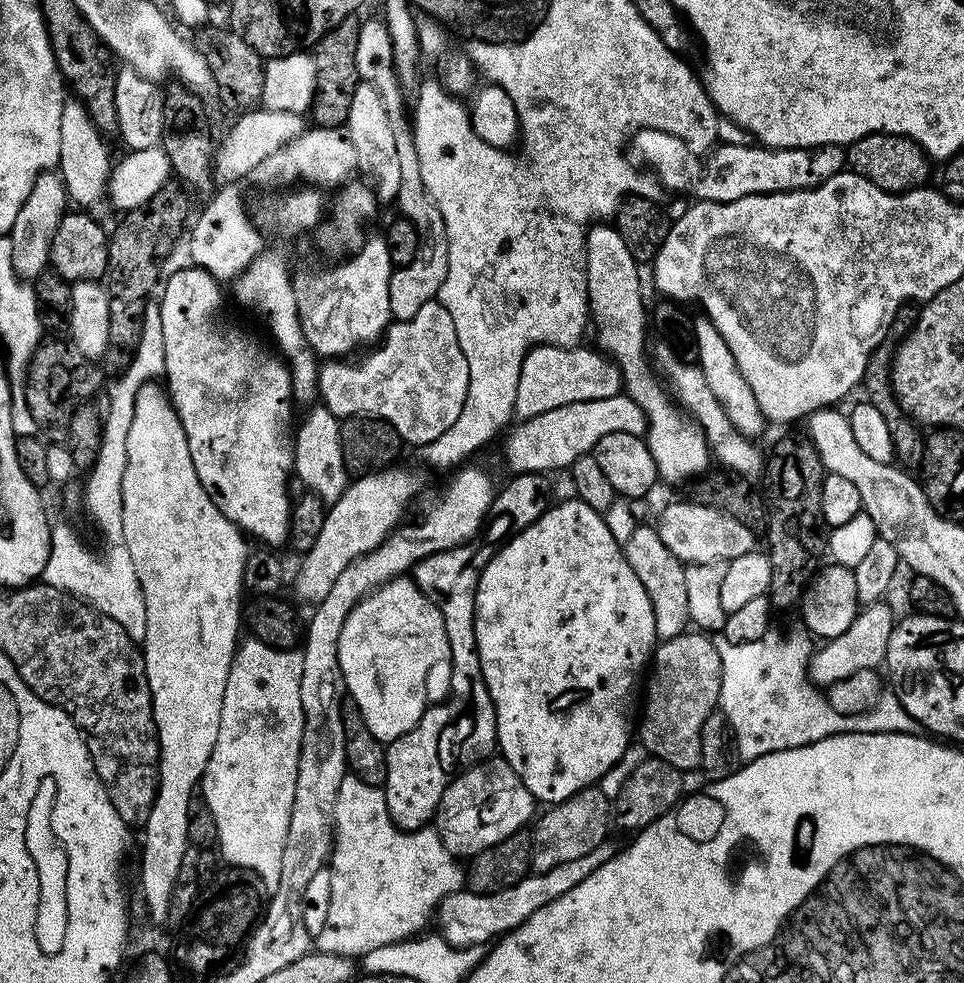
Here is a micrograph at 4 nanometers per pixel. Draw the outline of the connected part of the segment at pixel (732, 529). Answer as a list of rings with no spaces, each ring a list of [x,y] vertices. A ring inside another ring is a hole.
[[[688,498],[666,505],[660,512],[660,521],[655,521],[654,527],[662,542],[666,542],[670,554],[677,556],[685,565],[719,560],[727,562],[757,547],[757,537],[744,525],[741,517],[718,508],[693,504]]]

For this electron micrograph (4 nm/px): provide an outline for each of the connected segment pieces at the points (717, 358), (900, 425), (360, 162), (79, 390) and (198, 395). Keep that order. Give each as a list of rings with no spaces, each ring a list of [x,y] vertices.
[[[700,314],[697,317],[697,320],[696,317],[694,320],[694,360],[702,370],[702,378],[706,378],[706,386],[710,386],[714,398],[718,398],[722,410],[726,410],[726,418],[730,418],[732,425],[744,436],[757,438],[756,436],[763,434],[766,427],[764,415],[758,406],[758,398],[754,398],[742,370],[738,370],[738,362],[734,362],[734,354],[730,354],[730,346],[726,346],[722,334],[718,334],[707,316]]]
[[[905,306],[898,310],[896,321],[890,326],[890,330],[884,335],[884,340],[870,354],[870,362],[866,362],[864,379],[862,381],[862,392],[865,392],[867,403],[872,404],[886,418],[886,426],[890,429],[890,438],[896,447],[899,463],[904,466],[919,465],[921,456],[924,455],[924,436],[915,420],[907,416],[896,401],[896,395],[892,392],[892,363],[896,357],[896,346],[911,332],[920,317],[920,308],[916,306]]]
[[[361,82],[354,90],[354,102],[350,102],[346,131],[354,146],[355,167],[365,172],[363,175],[370,181],[377,201],[395,201],[400,181],[398,149],[394,146],[394,130],[390,130],[390,118],[386,118],[386,106],[382,106],[382,98],[374,86]]]
[[[41,339],[29,363],[28,377],[25,378],[26,404],[34,416],[39,431],[52,442],[67,441],[70,418],[74,418],[74,410],[92,398],[100,384],[97,365],[89,362],[77,350],[75,344],[64,340]]]
[[[187,267],[163,281],[164,293],[158,297],[158,303],[165,342],[162,376],[168,379],[166,391],[184,427],[194,470],[222,514],[233,520],[241,532],[249,537],[257,536],[264,546],[285,543],[290,515],[288,476],[290,480],[294,472],[291,371],[271,347],[263,348],[254,337],[247,336],[220,313],[224,296],[226,300],[225,289],[224,292],[220,289],[223,288],[221,281],[215,280],[205,268]]]

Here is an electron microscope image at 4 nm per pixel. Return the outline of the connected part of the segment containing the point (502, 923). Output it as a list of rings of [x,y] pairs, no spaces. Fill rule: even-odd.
[[[605,840],[597,848],[590,850],[590,854],[582,854],[582,858],[562,862],[545,872],[532,872],[523,876],[518,882],[514,882],[514,886],[506,886],[506,890],[498,890],[494,894],[478,894],[471,890],[449,893],[445,900],[440,901],[434,913],[438,930],[447,933],[448,939],[456,940],[456,944],[462,943],[463,938],[469,935],[476,940],[495,941],[504,933],[522,926],[522,922],[526,922],[526,918],[530,918],[534,910],[542,910],[542,906],[554,902],[554,898],[562,898],[566,890],[574,890],[574,886],[590,878],[590,874],[594,874],[598,866],[610,862],[610,858],[614,858],[618,851],[618,844],[614,840]]]

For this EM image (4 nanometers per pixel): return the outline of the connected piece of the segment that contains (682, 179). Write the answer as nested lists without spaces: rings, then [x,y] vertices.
[[[643,128],[635,133],[634,144],[635,140],[641,158],[653,168],[651,171],[655,179],[665,189],[689,192],[696,200],[734,202],[754,194],[778,194],[817,188],[826,182],[826,178],[846,168],[846,152],[838,144],[826,144],[822,148],[751,148],[748,142],[724,142],[724,145],[721,143],[707,153],[709,156],[705,164],[699,164],[694,157],[683,152],[685,149],[675,136],[665,132]]]

